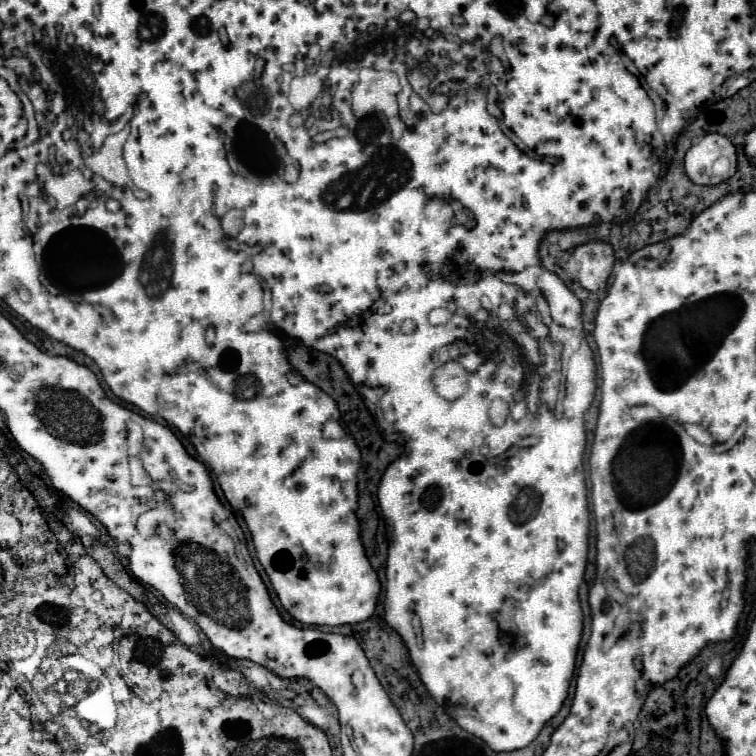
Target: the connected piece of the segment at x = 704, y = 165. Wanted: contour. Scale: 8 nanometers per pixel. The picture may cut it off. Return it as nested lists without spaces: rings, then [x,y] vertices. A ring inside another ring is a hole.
[[[721,134],[703,136],[685,154],[685,172],[689,180],[703,186],[715,186],[725,182],[735,174],[735,166],[737,166],[735,146],[731,144],[729,138]],[[719,158],[725,158],[729,162],[729,168],[713,168],[713,164]]]

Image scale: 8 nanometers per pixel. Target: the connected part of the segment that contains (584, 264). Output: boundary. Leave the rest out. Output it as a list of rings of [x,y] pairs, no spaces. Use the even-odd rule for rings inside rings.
[[[589,242],[583,244],[579,248],[575,248],[573,258],[579,262],[579,282],[583,288],[587,288],[589,292],[597,292],[605,286],[615,256],[613,256],[613,248],[605,242]]]

